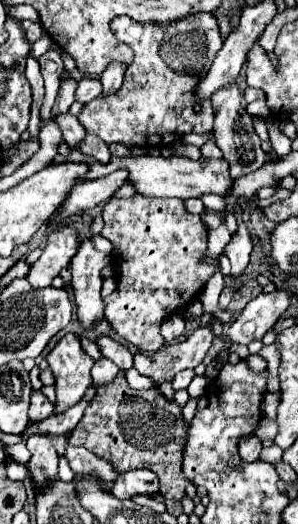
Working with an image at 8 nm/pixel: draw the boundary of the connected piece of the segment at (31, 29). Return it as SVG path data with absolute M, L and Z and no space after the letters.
M21 20L21 26L23 26L23 30L25 30L25 36L27 36L27 40L33 44L35 40L39 40L45 32L43 32L43 28L41 28L41 24L39 22L31 22L31 20Z

